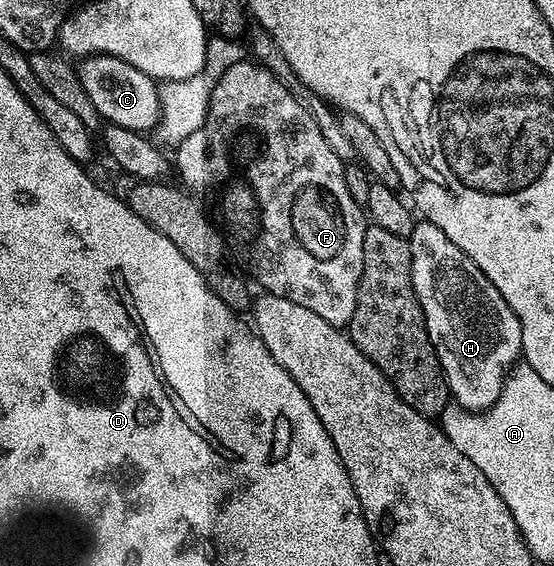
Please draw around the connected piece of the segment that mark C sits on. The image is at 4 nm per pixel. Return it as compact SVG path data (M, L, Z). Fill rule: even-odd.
M91 55L77 63L76 71L78 81L83 85L84 92L95 106L100 119L111 126L139 132L150 132L157 127L160 108L159 83L140 72L140 68L132 68L132 64L119 58Z

